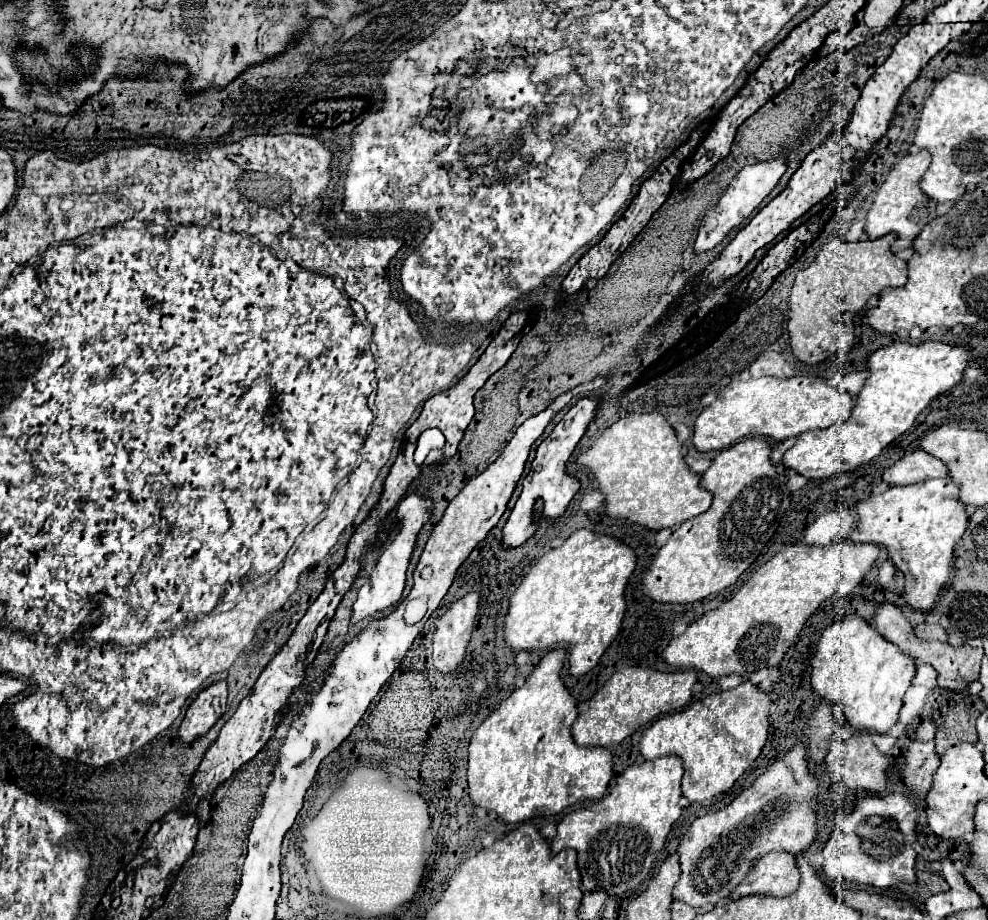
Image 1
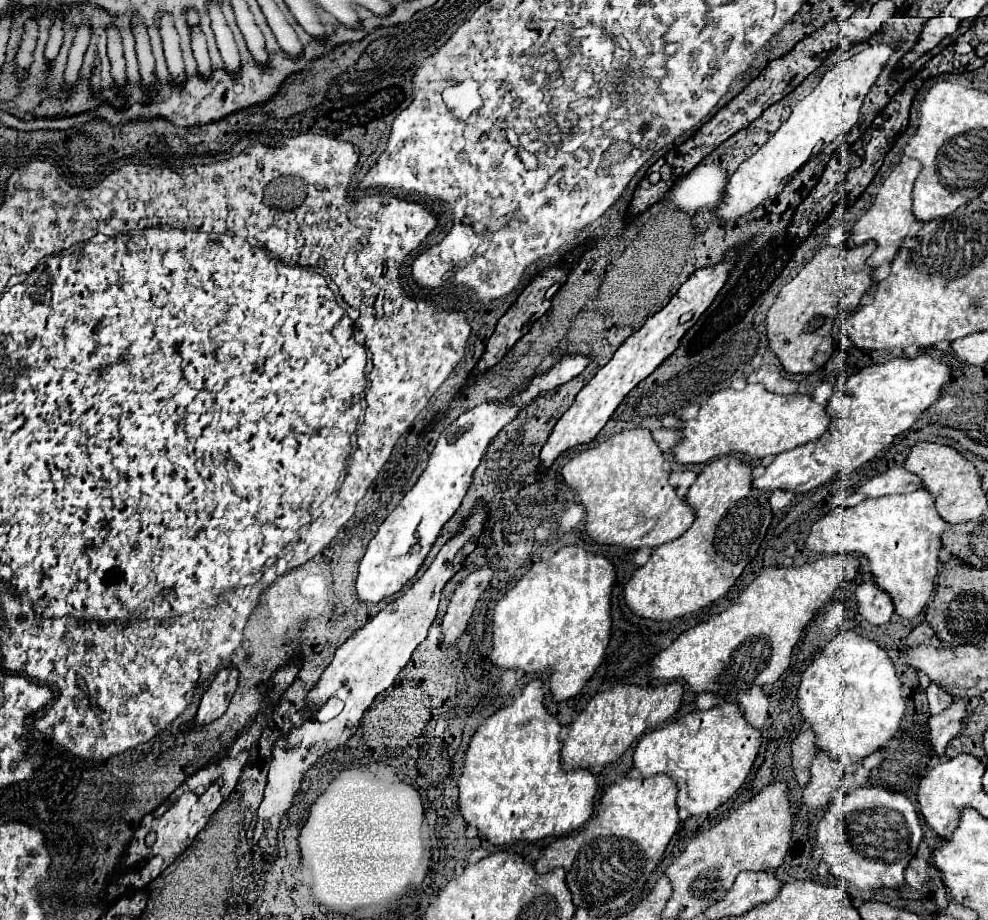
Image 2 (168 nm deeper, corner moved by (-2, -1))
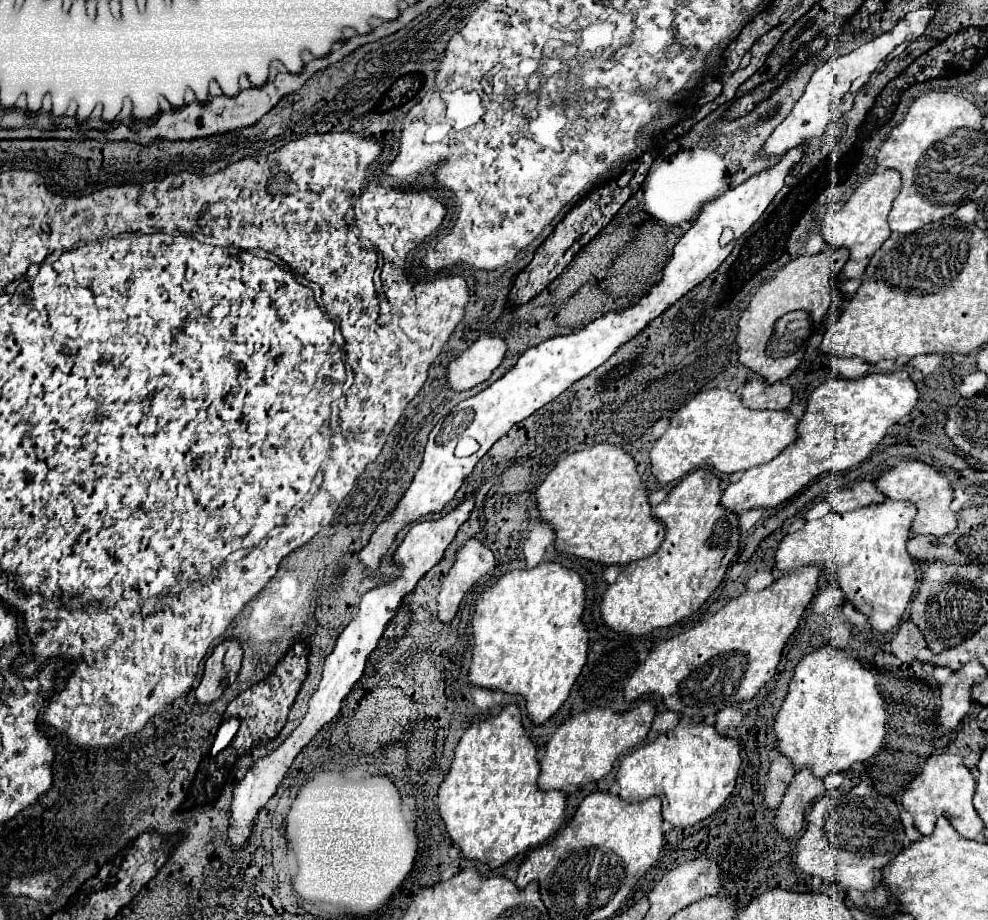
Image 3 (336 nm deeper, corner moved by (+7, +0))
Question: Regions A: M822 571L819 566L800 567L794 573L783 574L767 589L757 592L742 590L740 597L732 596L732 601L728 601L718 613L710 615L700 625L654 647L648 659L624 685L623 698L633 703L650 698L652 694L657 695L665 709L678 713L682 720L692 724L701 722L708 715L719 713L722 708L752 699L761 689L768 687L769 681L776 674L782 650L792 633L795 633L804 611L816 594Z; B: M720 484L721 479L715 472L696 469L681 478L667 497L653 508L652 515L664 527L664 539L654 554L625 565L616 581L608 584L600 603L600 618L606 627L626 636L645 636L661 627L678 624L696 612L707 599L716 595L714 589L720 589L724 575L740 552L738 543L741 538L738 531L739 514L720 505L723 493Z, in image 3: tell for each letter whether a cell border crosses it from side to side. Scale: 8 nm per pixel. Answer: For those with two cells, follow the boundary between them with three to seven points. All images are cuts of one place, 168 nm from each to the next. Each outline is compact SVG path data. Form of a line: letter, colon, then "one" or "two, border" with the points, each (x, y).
A: one
B: one

